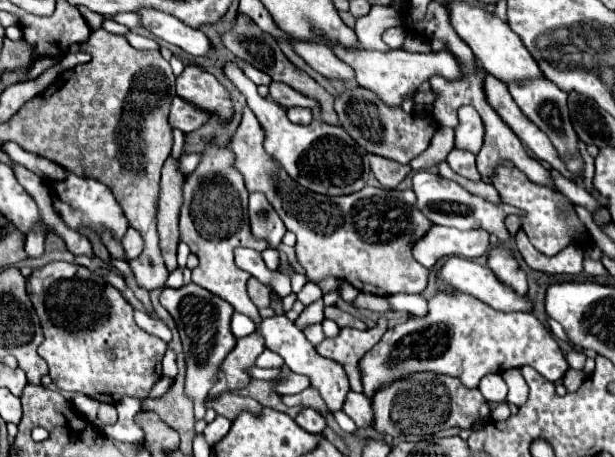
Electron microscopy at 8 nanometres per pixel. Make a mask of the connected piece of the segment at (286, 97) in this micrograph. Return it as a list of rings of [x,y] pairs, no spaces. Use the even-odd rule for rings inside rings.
[[[272,83],[272,99],[282,107],[308,107],[314,109],[314,113],[320,113],[320,103],[316,99],[310,99],[298,91],[294,91],[286,83]]]

